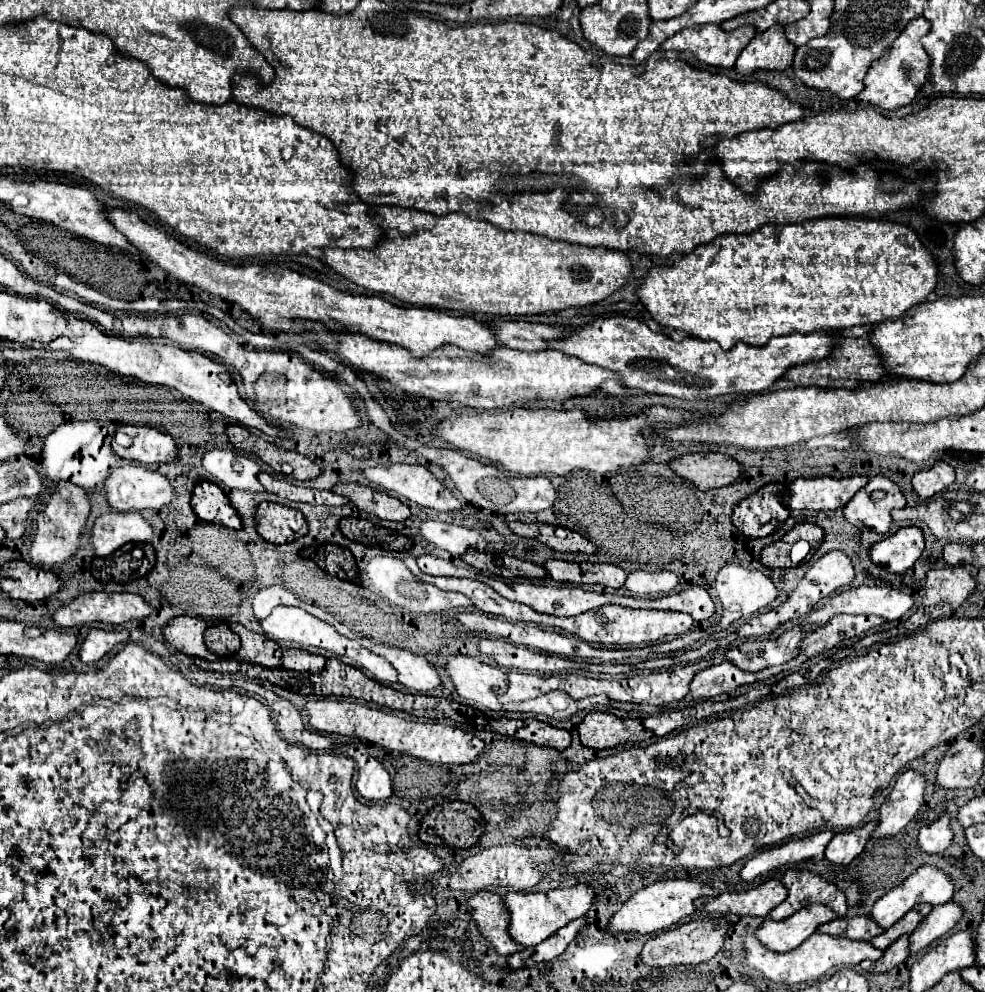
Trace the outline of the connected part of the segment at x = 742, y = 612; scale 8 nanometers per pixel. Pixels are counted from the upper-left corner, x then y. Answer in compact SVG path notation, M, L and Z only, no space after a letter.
M734 563L720 569L716 577L716 591L724 607L720 629L766 609L780 593L764 573L750 571Z

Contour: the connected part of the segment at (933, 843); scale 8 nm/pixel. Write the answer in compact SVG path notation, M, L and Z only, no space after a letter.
M942 813L942 817L930 825L924 825L918 835L918 843L926 853L942 853L952 843L952 829L950 829L950 817Z

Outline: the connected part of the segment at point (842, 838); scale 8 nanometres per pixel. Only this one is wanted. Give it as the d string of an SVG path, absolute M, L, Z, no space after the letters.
M870 821L864 827L858 827L854 831L836 833L834 839L828 843L826 859L836 865L848 865L852 859L856 859L864 851L868 837L876 825L878 825L876 821Z

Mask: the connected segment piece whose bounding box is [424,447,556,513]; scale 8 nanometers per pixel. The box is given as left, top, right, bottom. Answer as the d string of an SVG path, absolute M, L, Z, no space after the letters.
M430 447L424 455L428 457L428 461L438 463L452 477L452 481L462 491L462 495L468 503L474 503L478 507L486 507L486 509L500 511L500 513L516 513L516 511L538 513L538 511L550 509L554 505L556 491L554 491L550 479L544 475L538 475L538 477L506 475L504 471L496 469L494 465L484 465L478 459L466 457L464 453L454 451L454 449Z

